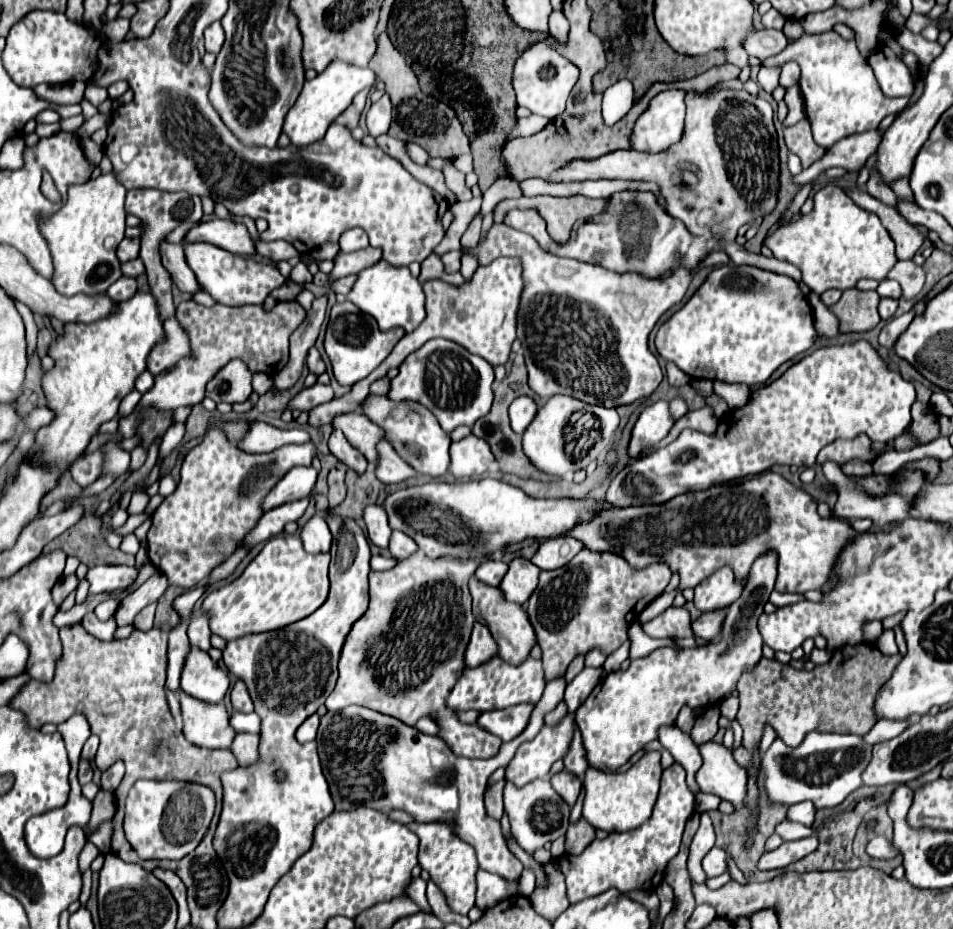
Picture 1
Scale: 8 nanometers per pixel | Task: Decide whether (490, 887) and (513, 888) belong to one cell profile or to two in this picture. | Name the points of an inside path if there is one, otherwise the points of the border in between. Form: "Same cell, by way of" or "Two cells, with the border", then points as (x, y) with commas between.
Same cell, by way of (501, 891)

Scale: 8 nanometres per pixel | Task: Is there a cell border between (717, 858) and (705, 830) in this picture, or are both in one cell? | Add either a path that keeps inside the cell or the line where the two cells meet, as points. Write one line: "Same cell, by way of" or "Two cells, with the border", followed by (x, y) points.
Two cells, with the border (708, 877), (703, 870), (702, 861), (707, 852), (710, 852), (711, 848), (716, 846)

